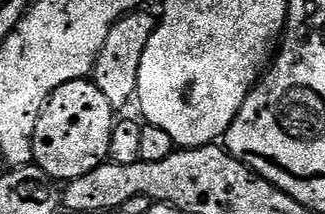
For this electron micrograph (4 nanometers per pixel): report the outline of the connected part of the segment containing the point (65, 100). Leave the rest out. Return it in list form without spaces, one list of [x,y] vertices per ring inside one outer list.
[[[77,78],[56,88],[38,116],[34,133],[34,161],[50,178],[65,184],[92,168],[101,166],[110,156],[110,137],[116,111],[96,83]]]

